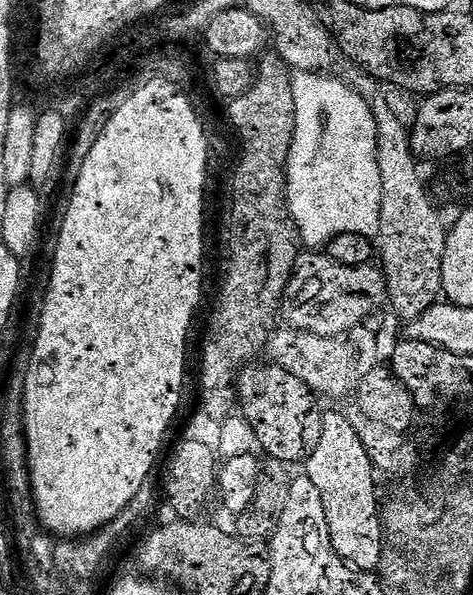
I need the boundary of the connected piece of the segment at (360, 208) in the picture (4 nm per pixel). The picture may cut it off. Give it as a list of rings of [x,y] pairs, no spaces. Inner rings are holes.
[[[326,72],[293,75],[292,96],[296,100],[296,132],[286,165],[286,203],[298,225],[301,245],[322,248],[344,232],[378,238],[381,212],[381,172],[377,158],[377,124],[369,102],[357,89],[345,86]]]

